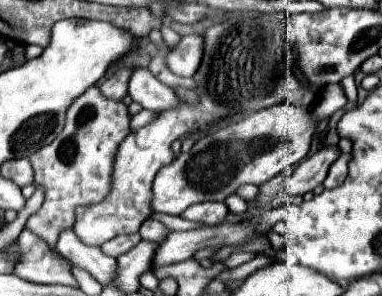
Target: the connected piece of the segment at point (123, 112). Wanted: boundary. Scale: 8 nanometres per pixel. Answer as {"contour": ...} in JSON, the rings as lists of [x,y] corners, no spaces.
{"contour":[[[97,87],[79,95],[67,111],[67,123],[63,131],[45,147],[29,155],[35,171],[35,183],[43,187],[45,201],[41,209],[29,217],[27,229],[51,243],[57,243],[57,235],[71,229],[75,223],[75,207],[101,203],[113,181],[115,153],[121,141],[129,135],[129,113],[121,101],[105,99]]]}

